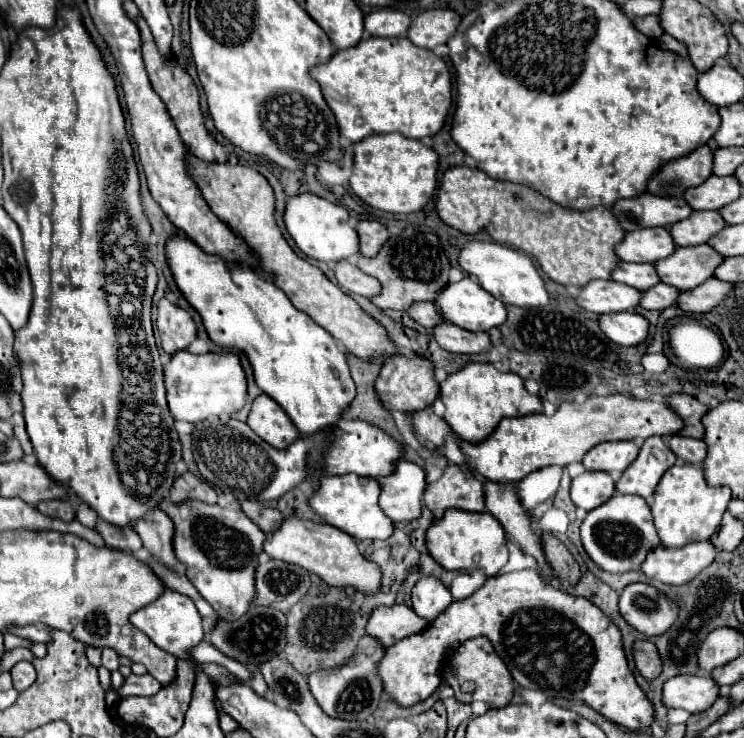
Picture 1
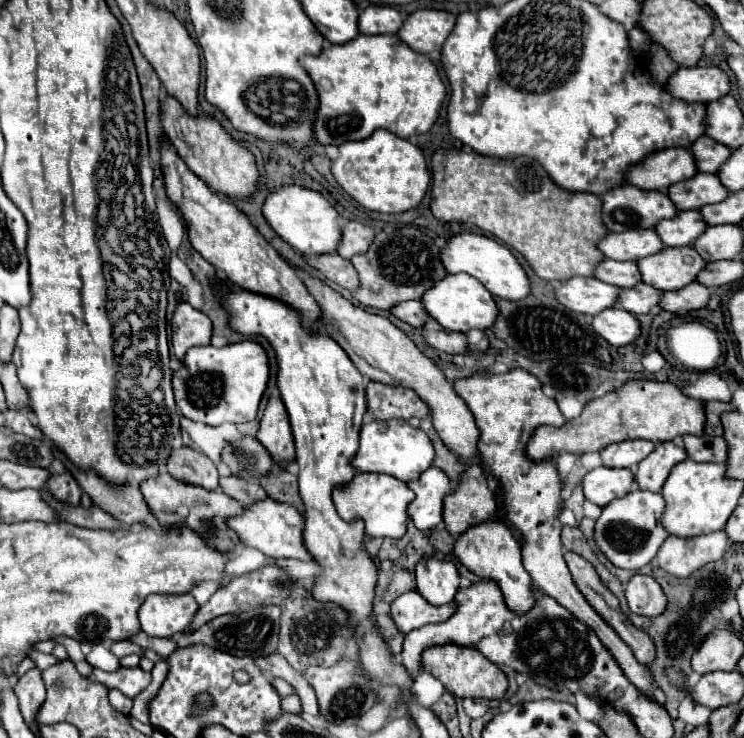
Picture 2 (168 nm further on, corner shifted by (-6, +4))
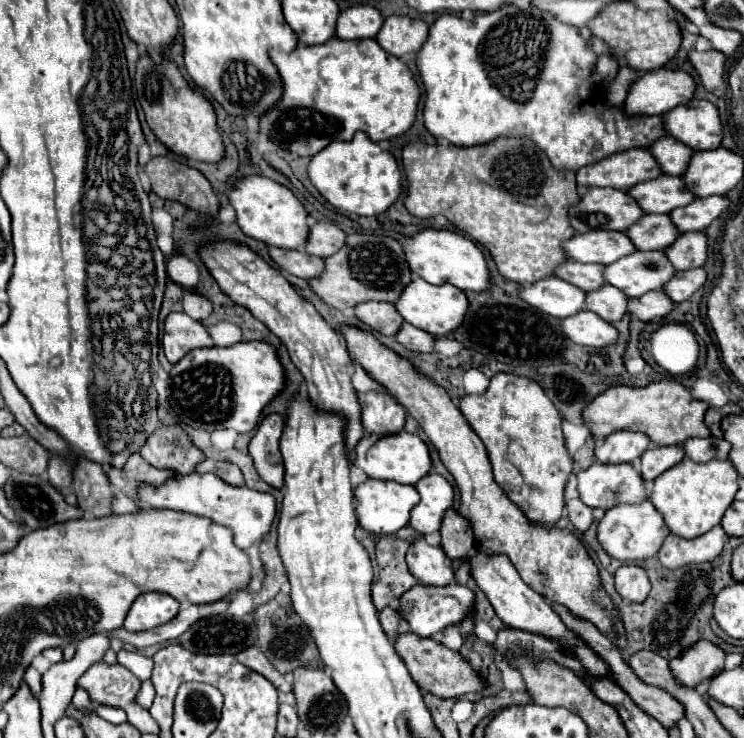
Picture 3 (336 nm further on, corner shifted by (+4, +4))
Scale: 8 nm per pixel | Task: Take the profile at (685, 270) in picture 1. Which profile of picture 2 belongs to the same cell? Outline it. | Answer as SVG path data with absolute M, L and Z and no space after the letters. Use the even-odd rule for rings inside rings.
M692 246L664 248L660 254L636 260L642 282L654 286L656 290L680 290L696 280L698 272L706 266L700 254Z

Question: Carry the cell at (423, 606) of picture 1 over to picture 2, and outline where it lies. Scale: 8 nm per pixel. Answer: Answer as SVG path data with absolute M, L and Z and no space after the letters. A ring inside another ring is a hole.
M422 556L416 564L416 584L416 590L430 604L440 606L454 600L460 576L452 560L442 560L438 556Z

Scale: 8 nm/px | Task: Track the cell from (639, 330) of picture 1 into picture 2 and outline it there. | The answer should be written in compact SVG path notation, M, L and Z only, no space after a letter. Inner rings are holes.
M606 308L596 314L592 320L592 328L598 336L602 336L612 346L628 346L640 336L640 324L634 314L628 314L620 308Z

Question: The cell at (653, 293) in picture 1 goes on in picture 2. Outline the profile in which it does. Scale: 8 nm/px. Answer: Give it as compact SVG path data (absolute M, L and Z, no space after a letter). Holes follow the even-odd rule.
M636 284L632 288L624 288L620 290L618 294L618 302L616 306L628 310L630 314L648 314L654 306L658 306L658 300L660 300L662 292L654 290L652 286L646 286L646 284Z

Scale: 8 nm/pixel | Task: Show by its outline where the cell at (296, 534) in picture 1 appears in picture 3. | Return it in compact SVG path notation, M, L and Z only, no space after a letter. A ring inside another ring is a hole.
M186 474L186 476L176 476L168 480L164 486L146 486L140 490L140 500L148 508L170 508L170 510L180 510L196 516L210 518L212 522L226 526L234 532L234 544L242 550L248 550L252 544L262 542L276 518L276 502L272 494L258 492L252 488L236 488L228 486L224 480L216 478L214 474Z

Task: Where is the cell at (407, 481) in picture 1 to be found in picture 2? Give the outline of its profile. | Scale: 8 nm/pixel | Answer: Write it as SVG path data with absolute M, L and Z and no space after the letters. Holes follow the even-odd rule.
M430 466L408 488L416 494L414 502L408 506L408 514L418 530L434 530L442 522L442 502L452 492L450 478L436 466Z

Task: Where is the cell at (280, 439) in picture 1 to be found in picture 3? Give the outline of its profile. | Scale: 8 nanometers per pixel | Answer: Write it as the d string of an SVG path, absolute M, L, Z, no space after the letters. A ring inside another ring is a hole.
M280 414L264 416L248 446L248 452L254 458L260 478L274 488L284 486L284 462L278 450L282 426L284 426L284 418Z

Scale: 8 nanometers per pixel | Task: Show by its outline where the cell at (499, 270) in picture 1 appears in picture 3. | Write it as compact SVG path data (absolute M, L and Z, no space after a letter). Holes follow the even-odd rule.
M434 228L422 230L414 236L412 244L404 246L404 252L406 252L408 264L412 266L412 272L430 284L450 282L464 292L468 290L484 292L490 286L490 270L488 270L488 262L486 262L482 248L474 240L458 232L434 230Z

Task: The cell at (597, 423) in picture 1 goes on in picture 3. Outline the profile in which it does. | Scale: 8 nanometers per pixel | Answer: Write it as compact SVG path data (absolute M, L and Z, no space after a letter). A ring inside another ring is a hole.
M672 378L652 382L644 388L632 386L610 386L604 394L598 394L582 410L582 420L588 426L594 440L604 440L614 432L632 430L646 434L658 446L672 446L686 442L688 438L700 436L708 438L708 428L704 426L704 412L708 410L706 402L692 398L690 390L678 384Z

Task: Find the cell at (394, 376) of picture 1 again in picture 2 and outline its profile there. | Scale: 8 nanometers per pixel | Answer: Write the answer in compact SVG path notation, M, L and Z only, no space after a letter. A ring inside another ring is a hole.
M368 382L366 402L368 408L374 412L376 420L424 418L430 412L428 406L416 396L414 390L400 388L400 386L394 388L378 382Z

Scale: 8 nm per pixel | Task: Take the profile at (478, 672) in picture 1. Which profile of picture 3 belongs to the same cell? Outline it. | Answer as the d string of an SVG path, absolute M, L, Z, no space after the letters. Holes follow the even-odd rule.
M406 632L402 634L396 644L394 644L396 652L400 654L400 658L404 660L406 668L410 670L414 682L434 694L434 696L440 696L440 698L460 698L464 694L470 694L470 692L482 692L486 688L486 682L484 678L480 676L480 672L476 672L462 656L460 652L456 650L450 650L446 648L444 644L432 640L432 638L420 638L412 632Z

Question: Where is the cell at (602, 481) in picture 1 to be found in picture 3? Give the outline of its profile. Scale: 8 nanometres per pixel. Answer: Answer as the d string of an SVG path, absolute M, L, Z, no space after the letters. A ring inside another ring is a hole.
M592 464L590 468L578 472L578 492L580 500L590 508L612 508L620 502L642 502L646 498L640 472L632 464Z

